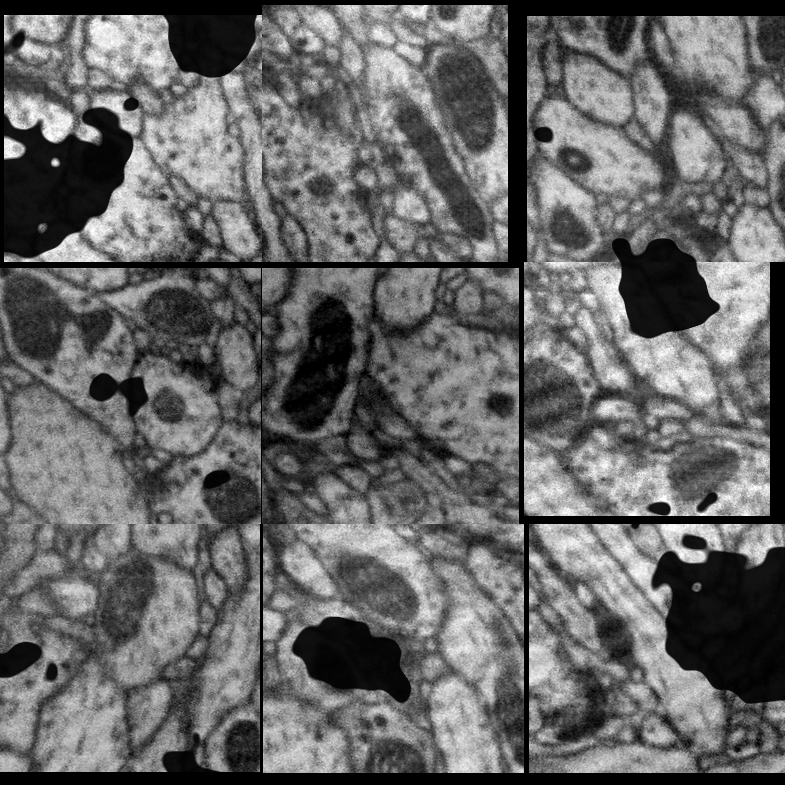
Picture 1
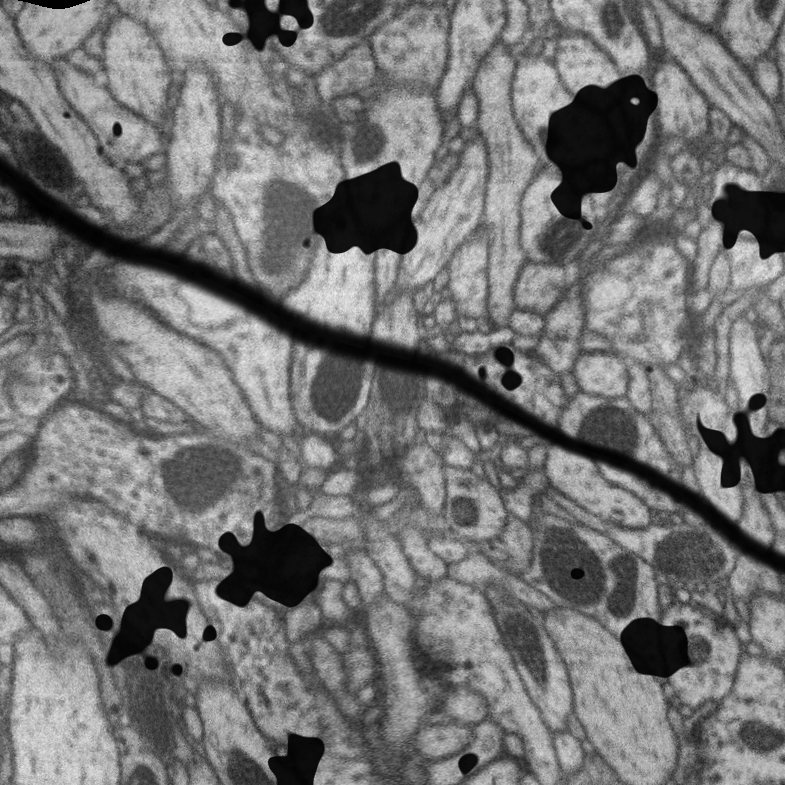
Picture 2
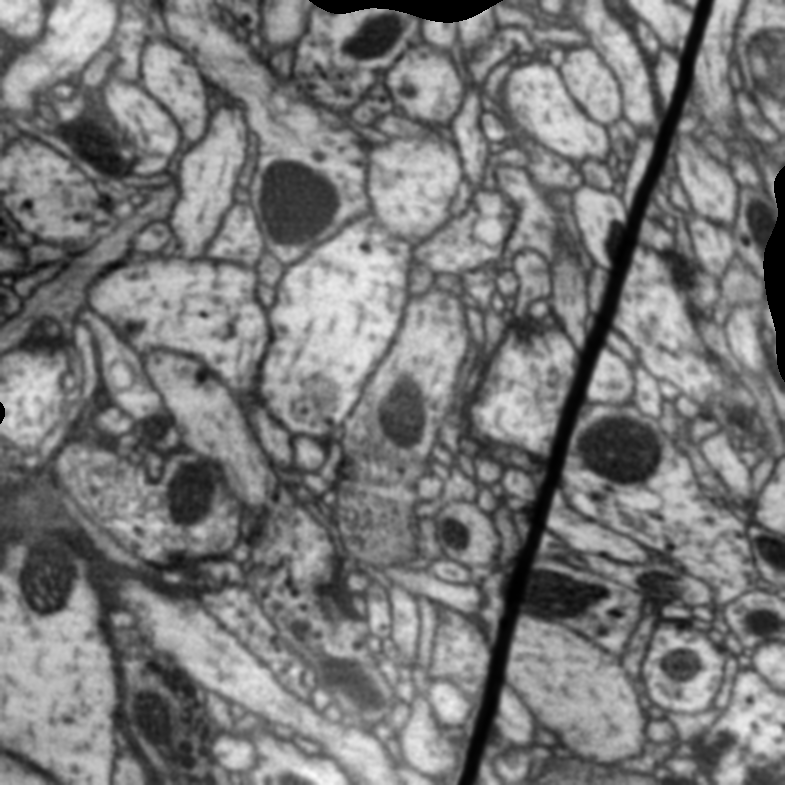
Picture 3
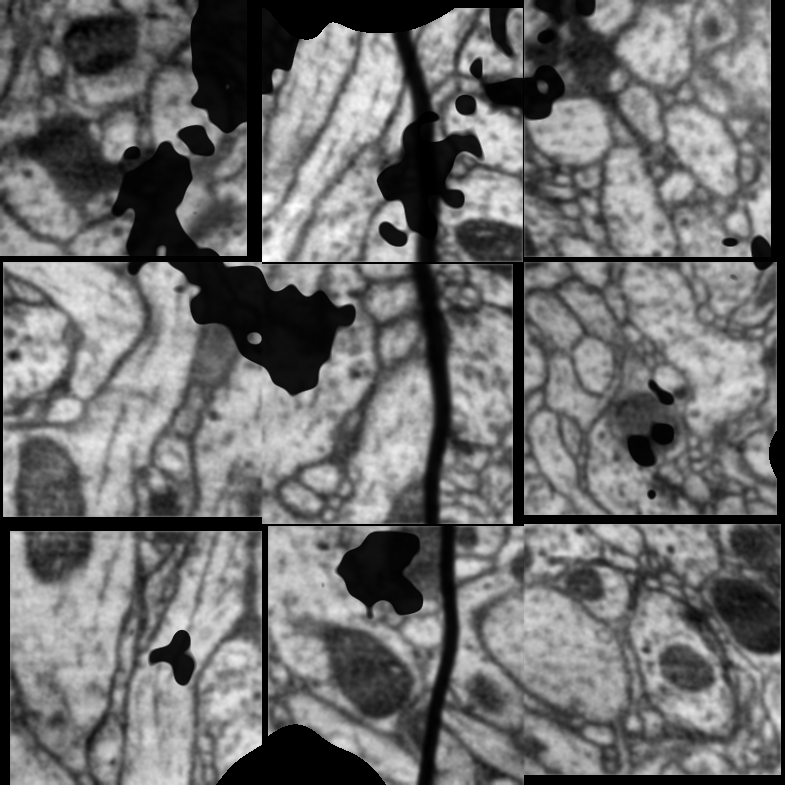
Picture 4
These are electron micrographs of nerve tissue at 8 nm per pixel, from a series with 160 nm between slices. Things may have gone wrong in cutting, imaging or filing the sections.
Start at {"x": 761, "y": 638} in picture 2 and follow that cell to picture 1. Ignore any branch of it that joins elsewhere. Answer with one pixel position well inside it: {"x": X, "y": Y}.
{"x": 234, "y": 352}

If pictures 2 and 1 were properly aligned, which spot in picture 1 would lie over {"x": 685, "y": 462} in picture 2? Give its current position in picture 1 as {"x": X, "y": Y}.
{"x": 191, "y": 189}

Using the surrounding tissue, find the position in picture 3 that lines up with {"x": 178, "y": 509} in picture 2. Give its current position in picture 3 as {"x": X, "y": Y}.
{"x": 177, "y": 524}

